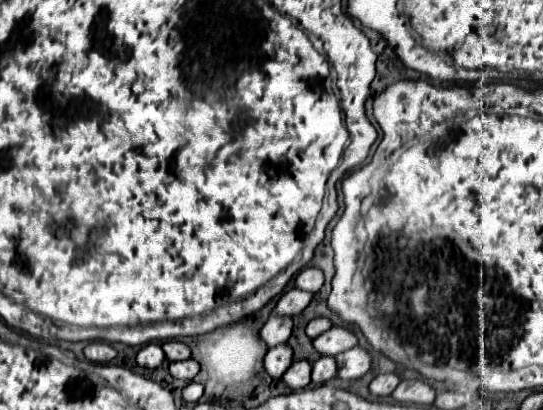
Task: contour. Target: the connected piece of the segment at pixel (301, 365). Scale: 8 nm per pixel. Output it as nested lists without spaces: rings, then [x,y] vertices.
[[[298,360],[298,362],[292,362],[288,372],[284,372],[282,380],[292,390],[300,390],[300,388],[306,388],[310,384],[310,372],[312,372],[310,362],[308,360]]]

